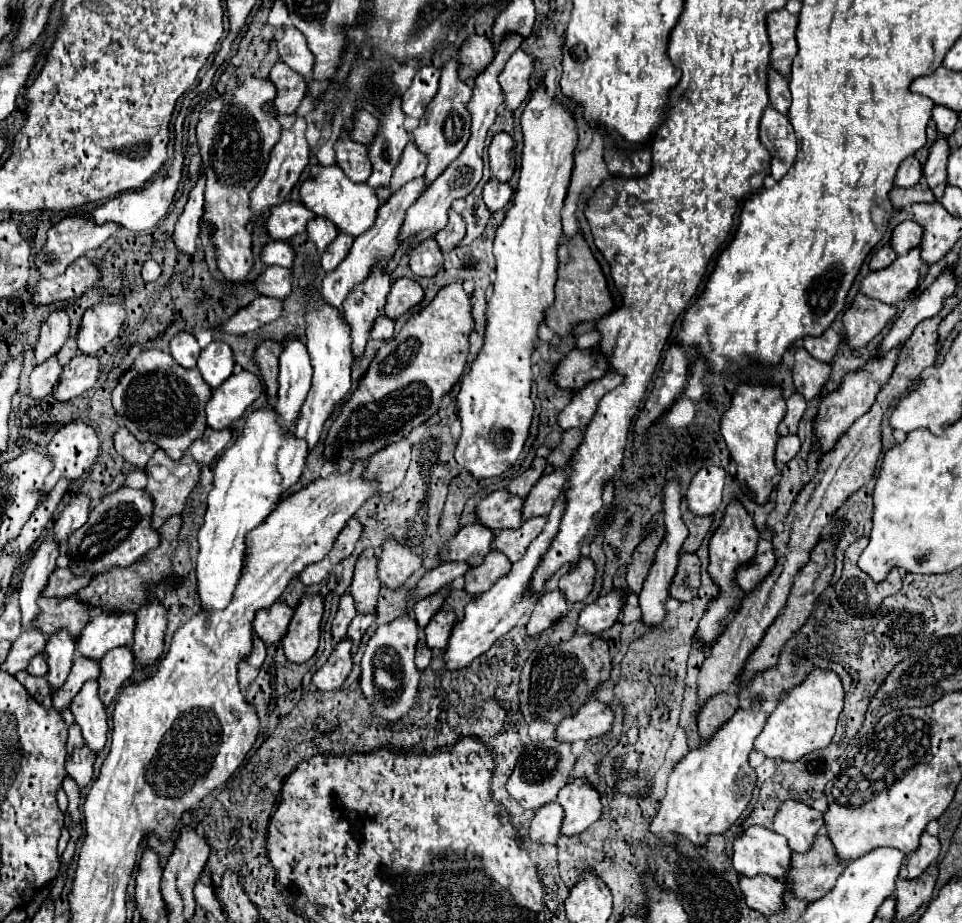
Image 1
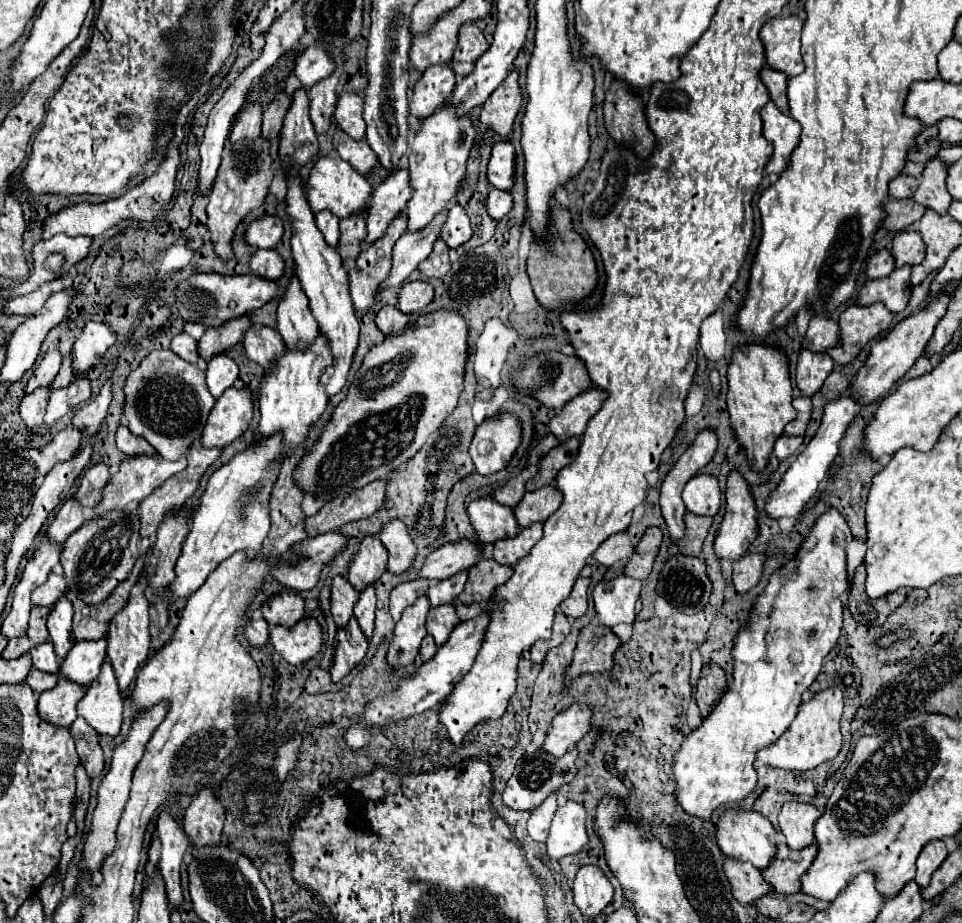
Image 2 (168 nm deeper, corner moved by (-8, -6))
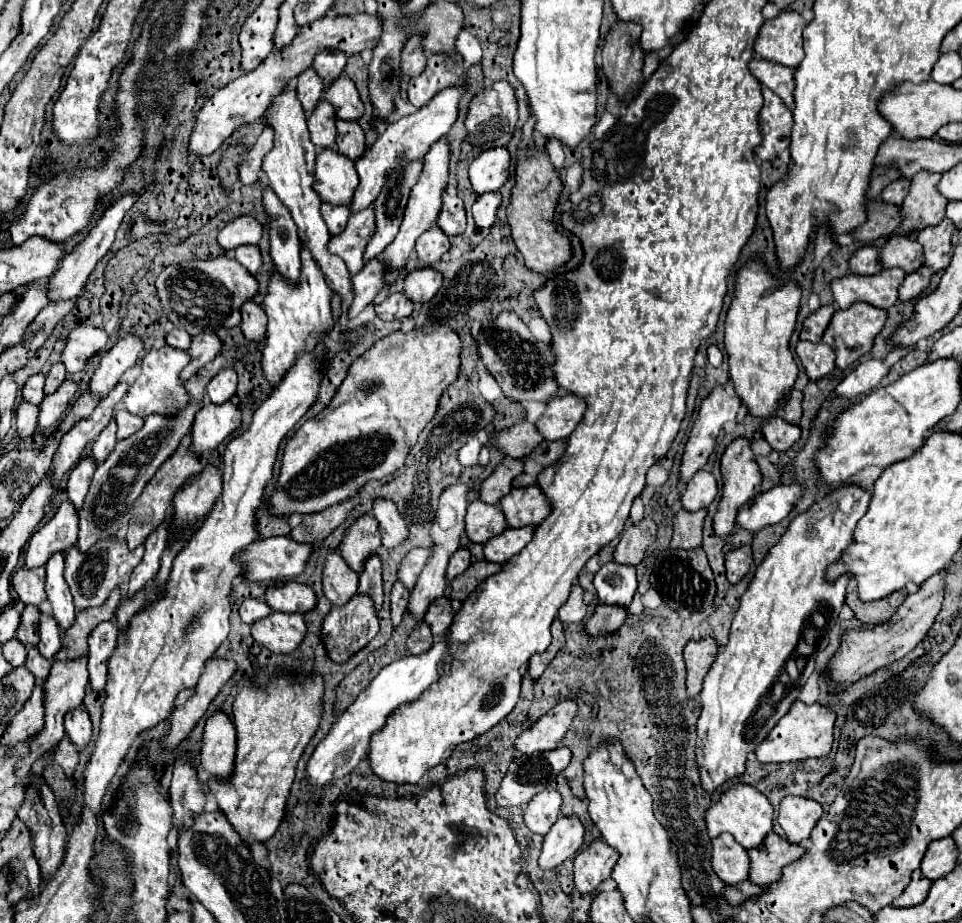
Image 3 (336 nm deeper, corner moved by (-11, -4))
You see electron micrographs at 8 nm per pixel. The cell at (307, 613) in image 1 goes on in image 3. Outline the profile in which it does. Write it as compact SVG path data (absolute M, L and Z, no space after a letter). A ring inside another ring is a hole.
M271 612L265 620L251 626L251 634L275 654L291 654L307 636L307 624L301 614Z

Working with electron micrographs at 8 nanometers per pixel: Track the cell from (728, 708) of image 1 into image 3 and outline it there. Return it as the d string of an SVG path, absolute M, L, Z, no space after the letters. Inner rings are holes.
M691 640L685 646L685 664L687 664L687 696L695 698L701 692L705 674L709 672L713 660L717 658L719 646L715 640Z

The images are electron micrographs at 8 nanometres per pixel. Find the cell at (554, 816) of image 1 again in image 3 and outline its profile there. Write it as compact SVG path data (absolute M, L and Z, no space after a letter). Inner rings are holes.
M543 790L525 806L523 818L531 832L545 836L555 824L561 810L561 794L557 790Z

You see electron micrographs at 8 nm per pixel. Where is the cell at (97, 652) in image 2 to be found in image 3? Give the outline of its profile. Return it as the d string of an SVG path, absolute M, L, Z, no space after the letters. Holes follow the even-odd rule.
M79 656L73 660L55 660L49 680L45 682L45 728L37 734L35 742L33 742L33 756L37 756L37 752L45 752L51 746L55 746L63 736L65 736L65 728L63 728L63 718L69 710L79 708L83 704L85 698L85 688L87 688L87 656Z

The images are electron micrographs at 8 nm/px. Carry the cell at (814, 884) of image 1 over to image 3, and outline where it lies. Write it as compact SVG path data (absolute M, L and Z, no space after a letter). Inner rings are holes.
M771 832L763 840L761 848L755 848L753 852L749 852L749 856L751 856L749 880L757 886L767 886L767 884L779 882L783 866L797 862L799 858L805 856L805 852L807 850L803 846L791 844L789 840Z

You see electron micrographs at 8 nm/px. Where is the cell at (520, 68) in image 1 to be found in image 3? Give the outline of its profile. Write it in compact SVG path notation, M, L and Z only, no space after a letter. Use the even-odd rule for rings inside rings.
M505 80L493 82L491 88L489 86L483 88L469 104L469 112L467 112L467 120L465 120L465 126L469 130L469 142L473 146L481 146L485 150L497 148L497 146L507 146L507 142L513 136L517 120L519 120L519 114L517 114L515 90Z

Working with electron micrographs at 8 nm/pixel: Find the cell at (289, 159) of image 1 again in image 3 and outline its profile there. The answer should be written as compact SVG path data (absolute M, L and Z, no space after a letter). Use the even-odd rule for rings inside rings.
M307 68L305 72L301 72L301 76L297 76L297 98L305 114L313 110L315 104L321 100L321 90L323 80L317 76L317 72L313 72L313 68Z

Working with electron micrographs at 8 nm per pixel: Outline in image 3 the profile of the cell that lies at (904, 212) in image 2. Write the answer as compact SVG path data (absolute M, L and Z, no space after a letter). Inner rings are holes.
M869 200L867 202L869 220L855 230L855 238L861 242L875 242L881 236L891 236L901 226L901 206L887 204L883 200Z

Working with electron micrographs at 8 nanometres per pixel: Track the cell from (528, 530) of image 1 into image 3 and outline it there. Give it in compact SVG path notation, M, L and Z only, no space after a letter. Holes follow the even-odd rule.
M535 526L525 528L507 528L501 536L495 536L485 544L485 558L491 562L505 564L517 552L521 552L535 534Z

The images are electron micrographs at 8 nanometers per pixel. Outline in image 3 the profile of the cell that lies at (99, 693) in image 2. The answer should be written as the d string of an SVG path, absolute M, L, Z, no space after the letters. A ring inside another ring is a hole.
M113 622L99 624L89 634L89 684L95 694L105 690L107 682L107 660L117 644L117 626Z

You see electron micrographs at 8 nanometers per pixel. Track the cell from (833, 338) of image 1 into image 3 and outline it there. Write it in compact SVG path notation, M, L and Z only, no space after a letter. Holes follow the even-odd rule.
M821 306L817 312L813 312L805 322L803 322L803 330L799 334L801 340L809 340L809 342L821 342L831 316L835 312L835 306Z

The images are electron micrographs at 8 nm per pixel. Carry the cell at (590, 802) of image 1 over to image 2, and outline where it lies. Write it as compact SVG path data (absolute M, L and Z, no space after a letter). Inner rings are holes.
M566 802L556 810L546 840L546 852L550 858L560 860L564 856L580 852L580 848L588 842L584 820L586 812L578 802Z

